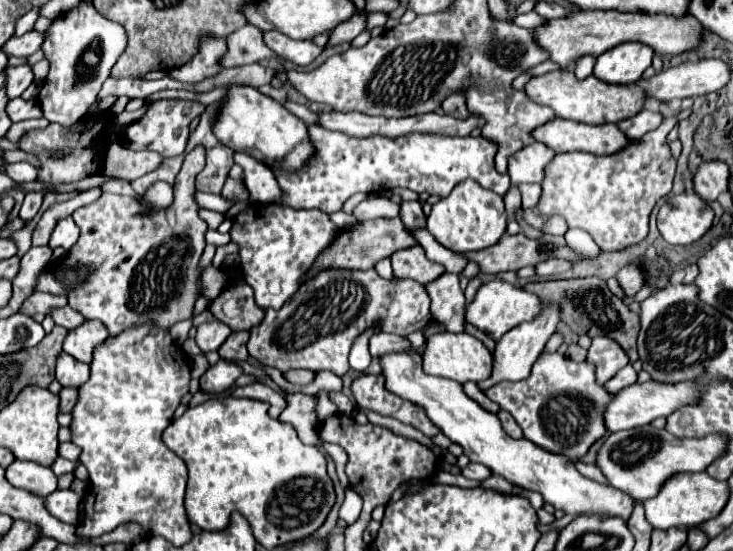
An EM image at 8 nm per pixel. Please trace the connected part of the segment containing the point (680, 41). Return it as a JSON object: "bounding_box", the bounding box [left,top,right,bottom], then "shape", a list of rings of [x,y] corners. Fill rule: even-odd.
{"bounding_box":[535,10,705,70],"shape":[[[591,10],[575,12],[567,18],[549,20],[545,26],[535,28],[535,40],[543,50],[549,52],[549,58],[557,62],[563,70],[573,70],[575,58],[583,54],[601,56],[605,50],[611,50],[623,42],[643,42],[655,50],[655,54],[683,54],[695,50],[705,34],[705,26],[691,14],[671,16],[671,14],[645,14],[645,12],[619,12],[619,10]]]}

